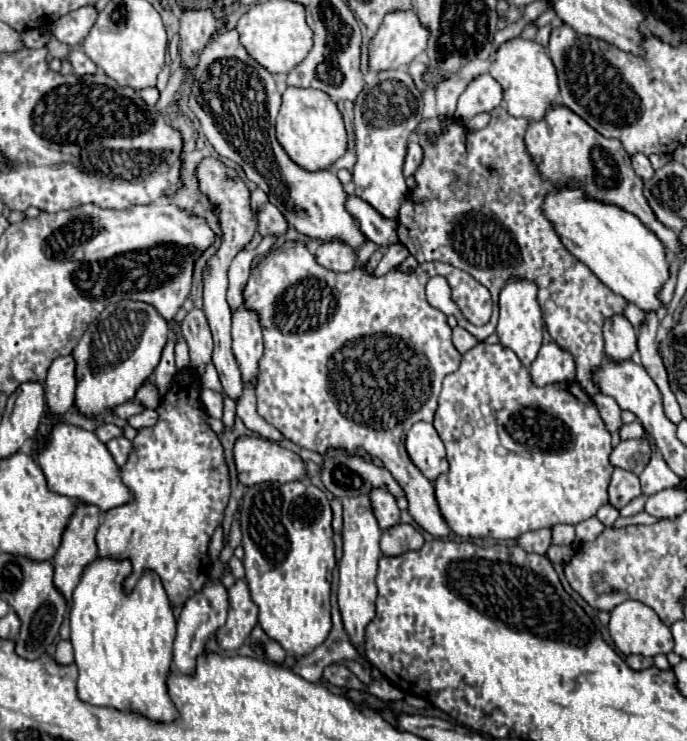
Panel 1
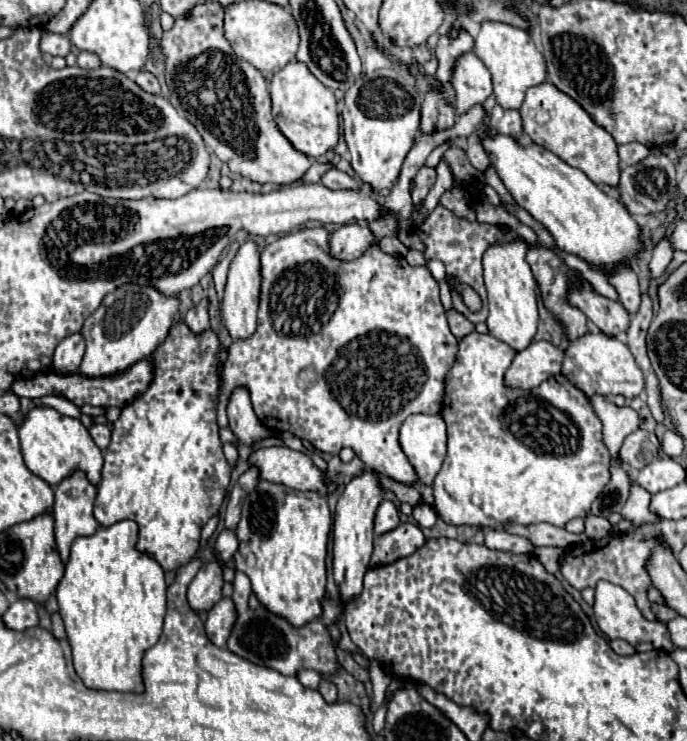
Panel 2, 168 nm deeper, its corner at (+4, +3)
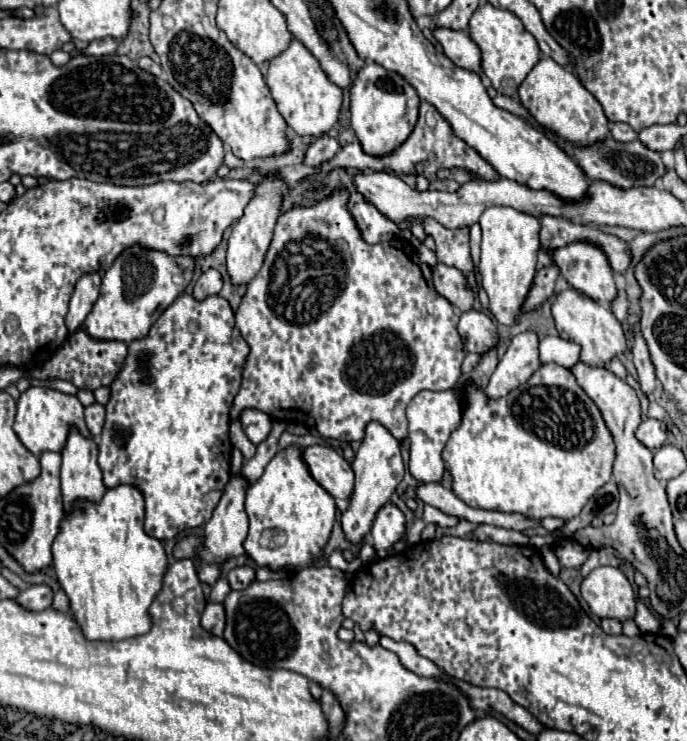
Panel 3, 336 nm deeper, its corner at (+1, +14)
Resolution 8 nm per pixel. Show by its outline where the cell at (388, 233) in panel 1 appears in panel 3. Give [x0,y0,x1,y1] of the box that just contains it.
[305,134,339,168]

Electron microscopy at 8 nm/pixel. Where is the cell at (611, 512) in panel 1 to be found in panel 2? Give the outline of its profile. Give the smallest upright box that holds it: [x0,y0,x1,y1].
[584,517,612,539]

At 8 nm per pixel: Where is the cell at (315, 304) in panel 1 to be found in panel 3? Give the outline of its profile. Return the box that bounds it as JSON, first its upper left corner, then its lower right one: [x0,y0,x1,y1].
[229,192,465,442]

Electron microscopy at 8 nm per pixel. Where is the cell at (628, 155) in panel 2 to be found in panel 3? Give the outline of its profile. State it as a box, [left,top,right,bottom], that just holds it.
[611,122,639,144]

